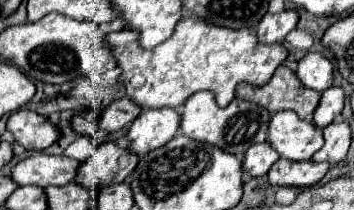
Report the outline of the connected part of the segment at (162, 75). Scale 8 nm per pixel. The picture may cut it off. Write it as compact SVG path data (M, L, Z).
M198 17L182 19L170 39L156 49L140 47L138 33L122 29L108 35L108 43L114 49L118 67L122 69L122 89L140 107L180 107L196 91L212 91L216 103L226 107L234 95L236 85L246 81L252 85L264 85L270 81L276 67L288 57L288 49L282 43L260 45L256 29L224 29L208 25Z

